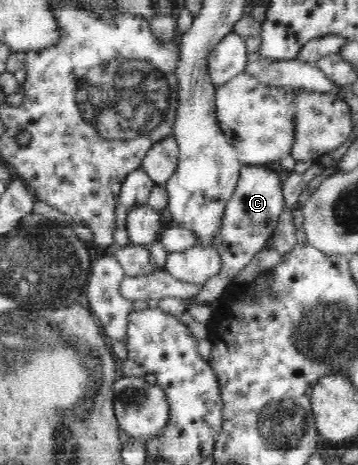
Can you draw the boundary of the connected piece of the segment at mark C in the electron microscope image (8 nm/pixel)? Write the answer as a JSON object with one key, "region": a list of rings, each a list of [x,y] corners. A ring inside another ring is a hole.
{"region":[[[242,166],[240,180],[237,181],[232,200],[226,206],[221,230],[213,243],[213,248],[221,254],[222,268],[215,277],[211,277],[202,285],[201,291],[195,297],[197,305],[206,305],[223,296],[234,276],[266,247],[267,240],[277,227],[277,220],[285,207],[282,190],[283,182],[275,171],[262,169],[261,166]]]}

